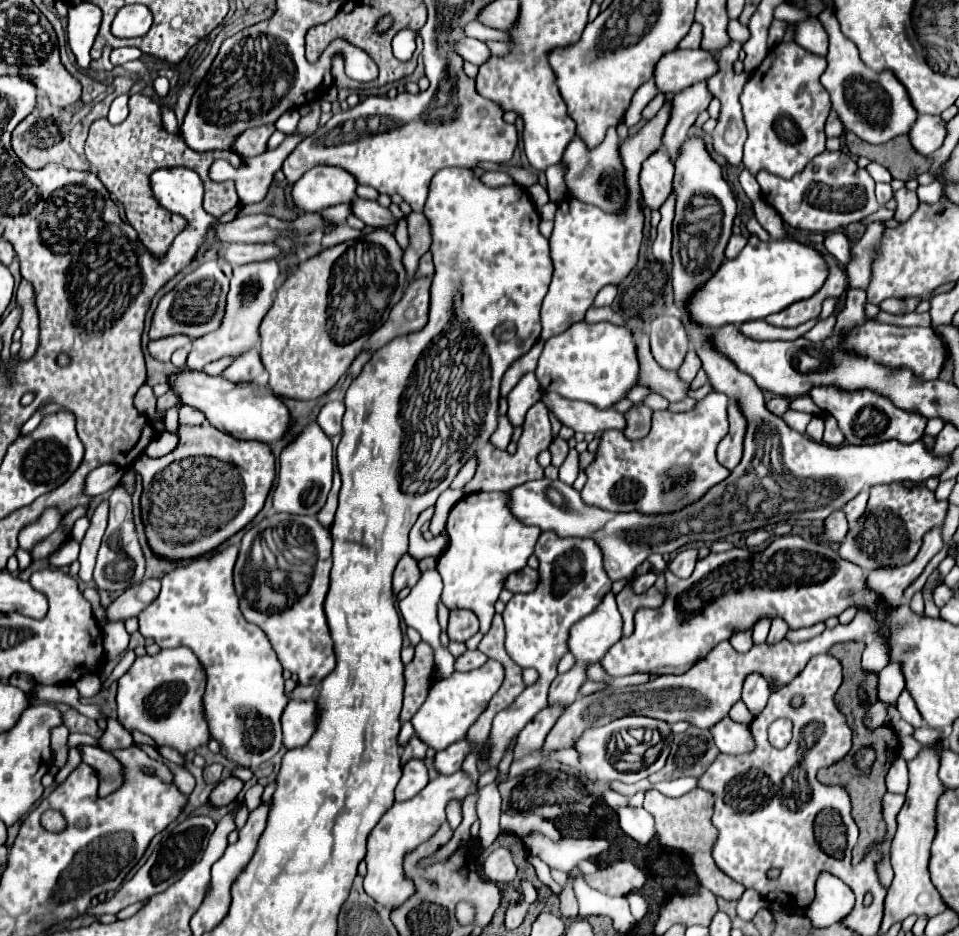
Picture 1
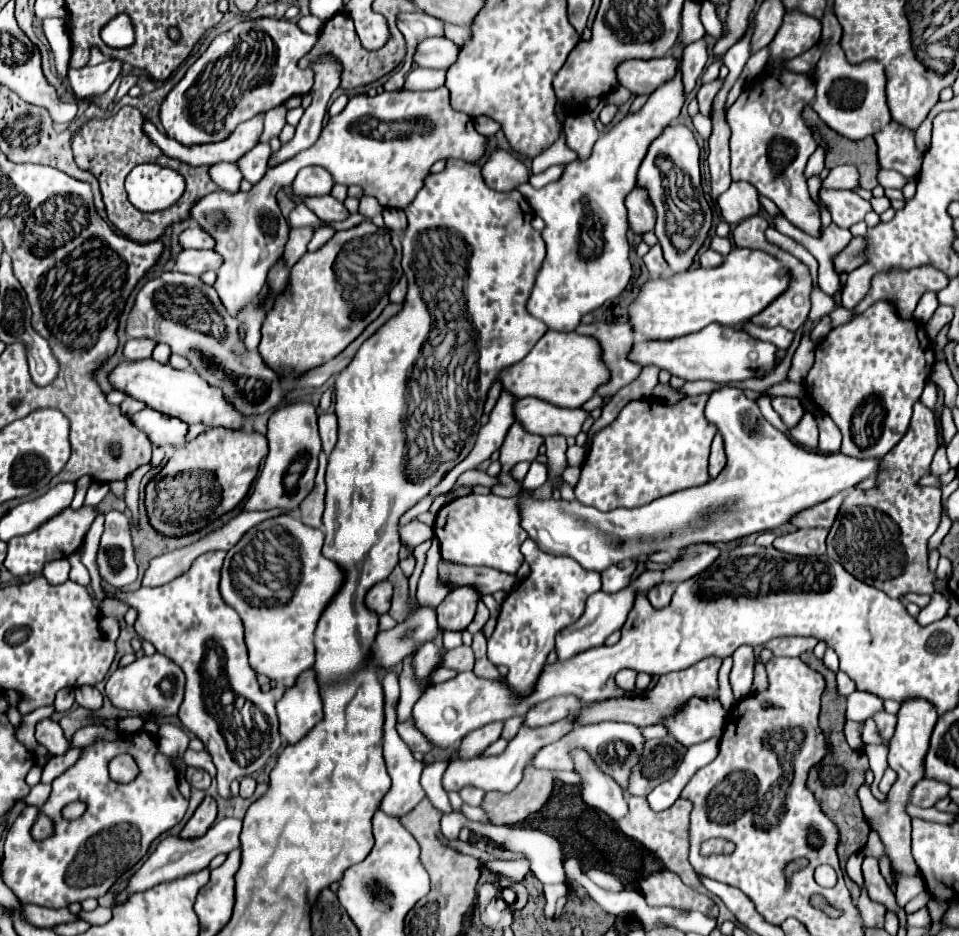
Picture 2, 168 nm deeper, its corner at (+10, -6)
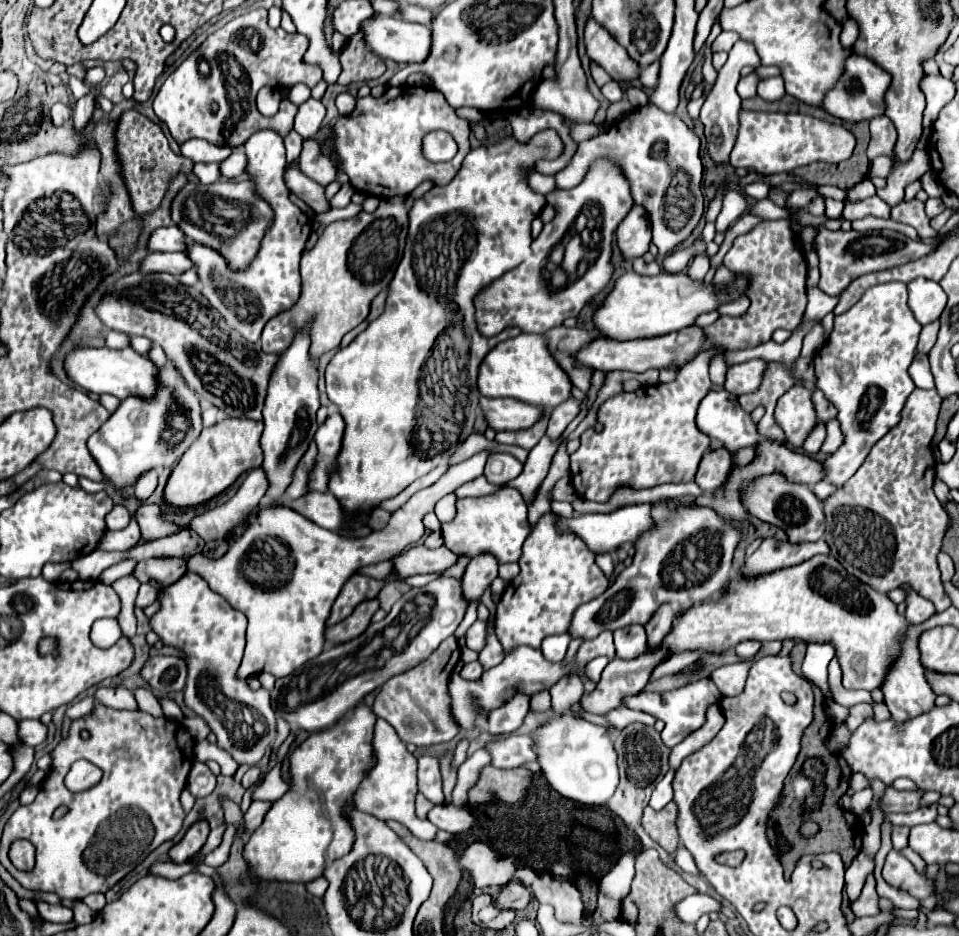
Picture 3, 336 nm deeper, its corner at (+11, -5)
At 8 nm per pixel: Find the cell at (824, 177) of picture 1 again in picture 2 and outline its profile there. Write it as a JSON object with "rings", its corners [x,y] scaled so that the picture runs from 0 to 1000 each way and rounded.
{"rings":[[[855,203],[855,214],[863,218],[868,235],[876,244],[886,244],[888,239],[899,237],[901,231],[909,224],[905,214],[886,203]]]}

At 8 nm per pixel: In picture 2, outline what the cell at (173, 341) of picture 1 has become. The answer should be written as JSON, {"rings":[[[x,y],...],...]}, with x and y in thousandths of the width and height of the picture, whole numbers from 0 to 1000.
{"rings":[[[133,363],[127,372],[129,376],[129,382],[131,385],[150,385],[150,382],[156,382],[158,380],[158,374],[161,374],[161,365],[156,363]]]}

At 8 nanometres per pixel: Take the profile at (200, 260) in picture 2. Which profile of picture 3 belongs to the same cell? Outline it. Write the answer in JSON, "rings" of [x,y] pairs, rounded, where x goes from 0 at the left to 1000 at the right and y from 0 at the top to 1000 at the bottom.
{"rings":[[[157,270],[149,283],[149,290],[172,290],[178,294],[189,294],[197,287],[201,287],[201,279],[195,275],[195,270]]]}

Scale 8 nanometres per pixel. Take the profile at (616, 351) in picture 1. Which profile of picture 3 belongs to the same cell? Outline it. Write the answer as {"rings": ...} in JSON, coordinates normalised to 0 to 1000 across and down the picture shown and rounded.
{"rings":[[[543,356],[541,360],[520,366],[499,392],[499,420],[506,424],[535,424],[564,435],[581,435],[595,426],[595,407],[579,386],[572,364],[566,358]]]}

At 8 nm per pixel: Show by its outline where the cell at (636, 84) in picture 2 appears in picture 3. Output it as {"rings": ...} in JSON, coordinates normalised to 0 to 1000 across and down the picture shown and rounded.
{"rings":[[[618,20],[610,29],[610,48],[612,48],[612,59],[625,67],[639,87],[643,89],[660,89],[666,84],[668,74],[666,67],[656,61],[652,50],[648,50],[635,35],[629,31],[625,25]]]}

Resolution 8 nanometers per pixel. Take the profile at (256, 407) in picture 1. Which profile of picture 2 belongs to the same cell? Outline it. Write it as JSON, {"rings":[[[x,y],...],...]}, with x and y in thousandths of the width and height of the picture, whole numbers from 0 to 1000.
{"rings":[[[158,382],[154,385],[127,385],[115,400],[115,410],[119,417],[125,417],[133,421],[136,425],[142,425],[150,429],[154,436],[161,436],[169,442],[181,444],[192,449],[194,453],[215,453],[217,457],[234,455],[234,457],[252,457],[254,444],[234,429],[234,423],[223,412],[217,412],[200,393],[196,395],[184,395],[177,389],[163,387]]]}

